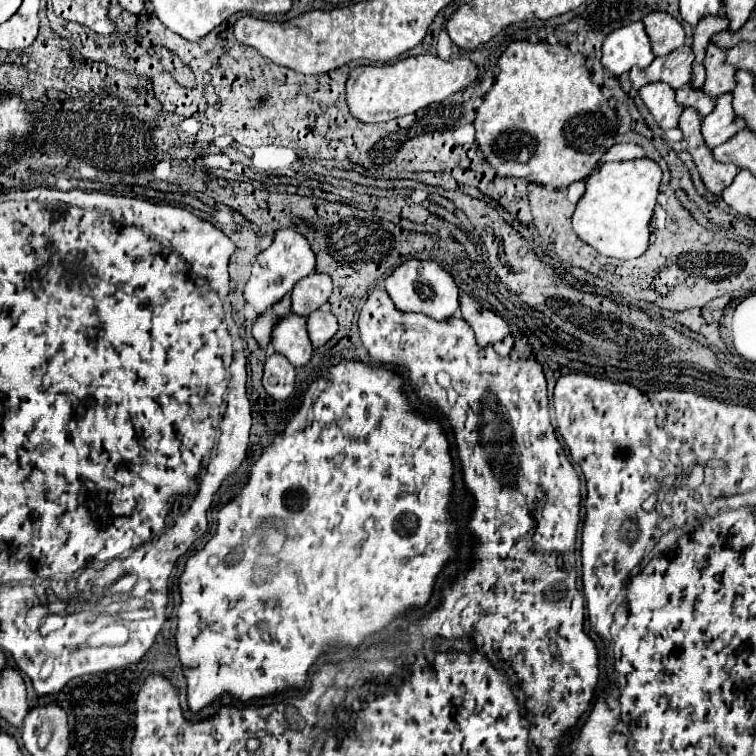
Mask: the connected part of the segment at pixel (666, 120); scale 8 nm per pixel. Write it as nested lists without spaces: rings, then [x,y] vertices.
[[[664,83],[644,85],[640,89],[640,97],[662,131],[670,131],[678,125],[682,107],[676,103],[674,89],[670,85],[664,85]]]

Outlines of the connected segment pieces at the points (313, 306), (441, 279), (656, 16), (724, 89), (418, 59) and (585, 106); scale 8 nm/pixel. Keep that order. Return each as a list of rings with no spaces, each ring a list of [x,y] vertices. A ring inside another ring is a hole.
[[[310,273],[300,279],[292,289],[292,313],[308,317],[318,311],[332,295],[332,281],[328,275]]]
[[[410,259],[402,263],[386,281],[386,291],[394,301],[396,309],[404,313],[422,313],[436,321],[448,321],[458,313],[458,287],[454,279],[434,261],[418,261]]]
[[[648,13],[648,17],[644,17],[644,25],[654,57],[664,57],[686,41],[682,25],[668,13]]]
[[[708,45],[706,49],[706,57],[704,57],[704,69],[706,69],[706,81],[702,91],[716,99],[724,93],[730,93],[736,85],[734,81],[734,73],[736,69],[728,63],[724,63],[726,53],[722,49],[718,49],[716,45]]]
[[[428,53],[406,57],[392,65],[358,65],[350,71],[346,81],[346,105],[358,121],[386,123],[454,95],[456,91],[468,87],[476,77],[478,69],[470,59],[460,57],[454,61],[442,61],[440,57]]]
[[[514,41],[514,43],[508,45],[508,49],[498,59],[498,75],[494,79],[492,89],[486,93],[482,105],[476,111],[474,127],[476,127],[476,143],[478,143],[480,151],[484,153],[484,157],[496,169],[496,173],[500,177],[520,177],[520,179],[526,179],[530,183],[538,183],[538,185],[544,185],[544,187],[566,189],[570,183],[586,179],[590,169],[602,159],[606,149],[614,143],[614,133],[618,129],[618,119],[616,119],[616,111],[610,107],[608,99],[600,93],[600,87],[590,81],[590,71],[584,67],[584,57],[580,53],[576,53],[576,57],[574,57],[568,51],[568,47],[554,47],[550,43],[536,43],[536,45],[532,45],[530,41]]]

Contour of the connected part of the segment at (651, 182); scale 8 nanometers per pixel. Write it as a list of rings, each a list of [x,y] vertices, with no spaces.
[[[650,159],[602,163],[598,173],[586,179],[586,191],[572,215],[574,233],[600,255],[614,259],[640,257],[648,247],[648,221],[658,197],[660,167]]]

